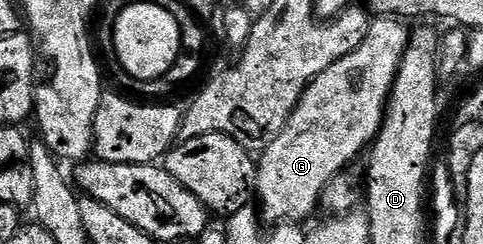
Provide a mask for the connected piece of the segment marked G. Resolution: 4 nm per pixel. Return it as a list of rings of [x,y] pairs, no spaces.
[[[379,17],[372,20],[369,35],[365,35],[365,43],[357,47],[349,55],[345,55],[333,67],[329,67],[307,86],[301,95],[291,118],[285,123],[281,135],[269,143],[257,161],[255,174],[255,191],[257,205],[261,210],[264,222],[272,221],[272,226],[284,222],[303,223],[306,217],[320,208],[323,193],[327,185],[338,173],[344,172],[347,165],[359,152],[366,150],[374,142],[379,129],[383,126],[383,114],[387,107],[387,99],[391,96],[391,84],[399,70],[401,59],[407,50],[409,29],[402,20],[394,17]]]

